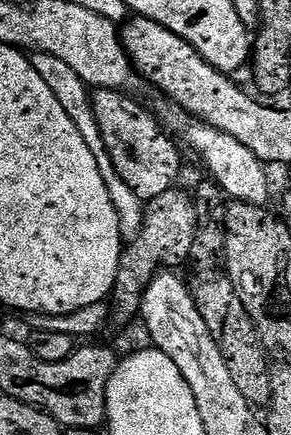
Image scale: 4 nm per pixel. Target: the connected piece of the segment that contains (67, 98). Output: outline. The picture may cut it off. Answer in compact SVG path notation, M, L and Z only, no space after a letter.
M34 54L31 62L35 73L39 73L39 77L43 77L43 82L51 88L51 93L55 93L59 105L63 105L67 117L71 117L71 121L75 121L75 129L79 129L83 141L87 141L87 149L91 149L91 153L95 153L99 173L103 173L103 185L107 185L107 193L111 193L111 205L115 205L115 213L119 217L122 232L140 231L145 220L145 203L139 197L135 197L135 193L131 193L130 187L123 182L123 177L119 177L119 173L115 173L115 165L111 165L111 157L107 153L107 149L103 145L103 137L99 133L99 121L95 121L90 88L81 80L79 73L75 73L75 69L70 69L65 62L59 61L59 57Z

